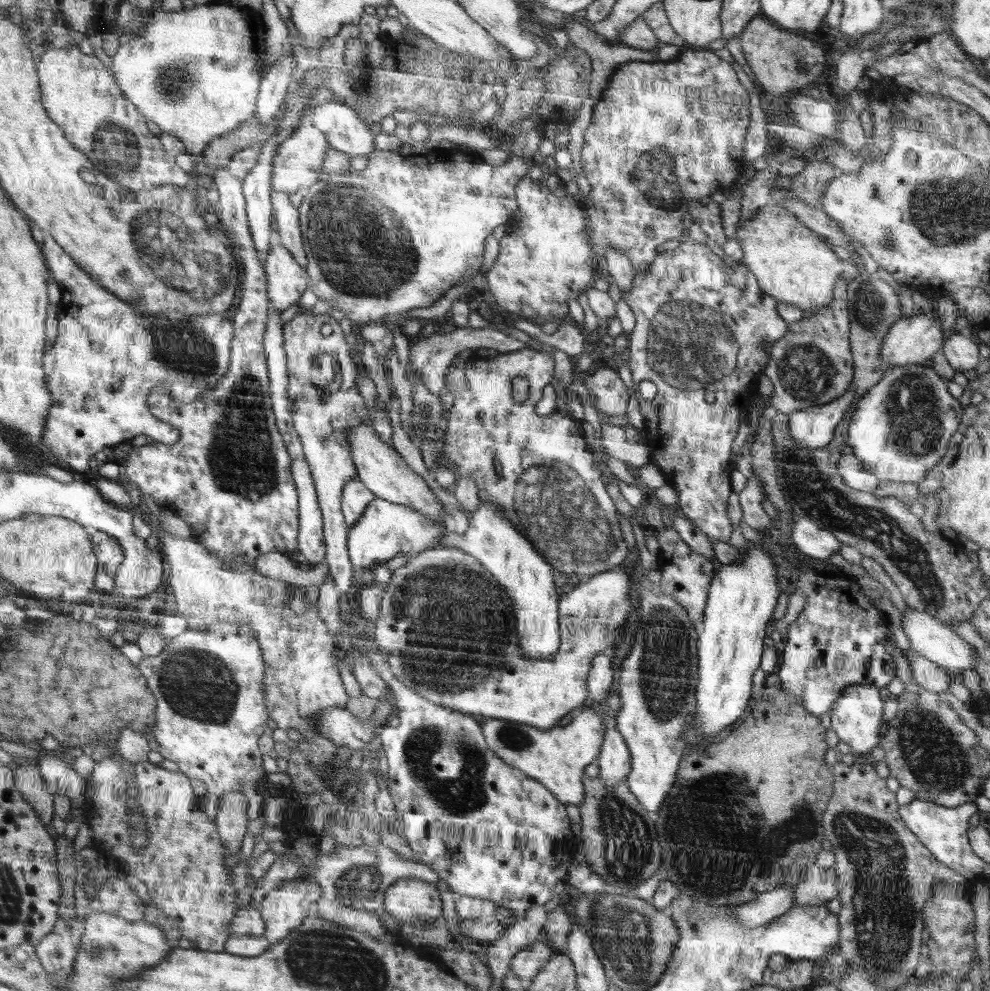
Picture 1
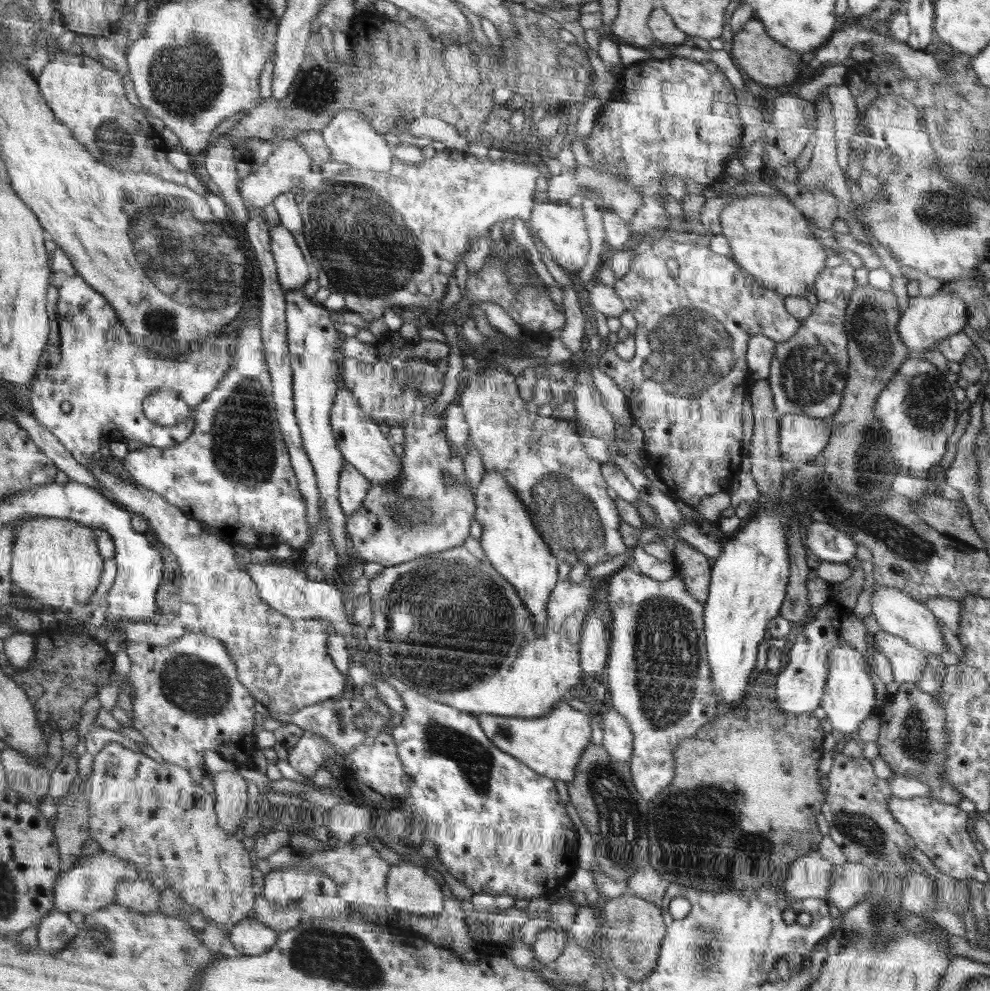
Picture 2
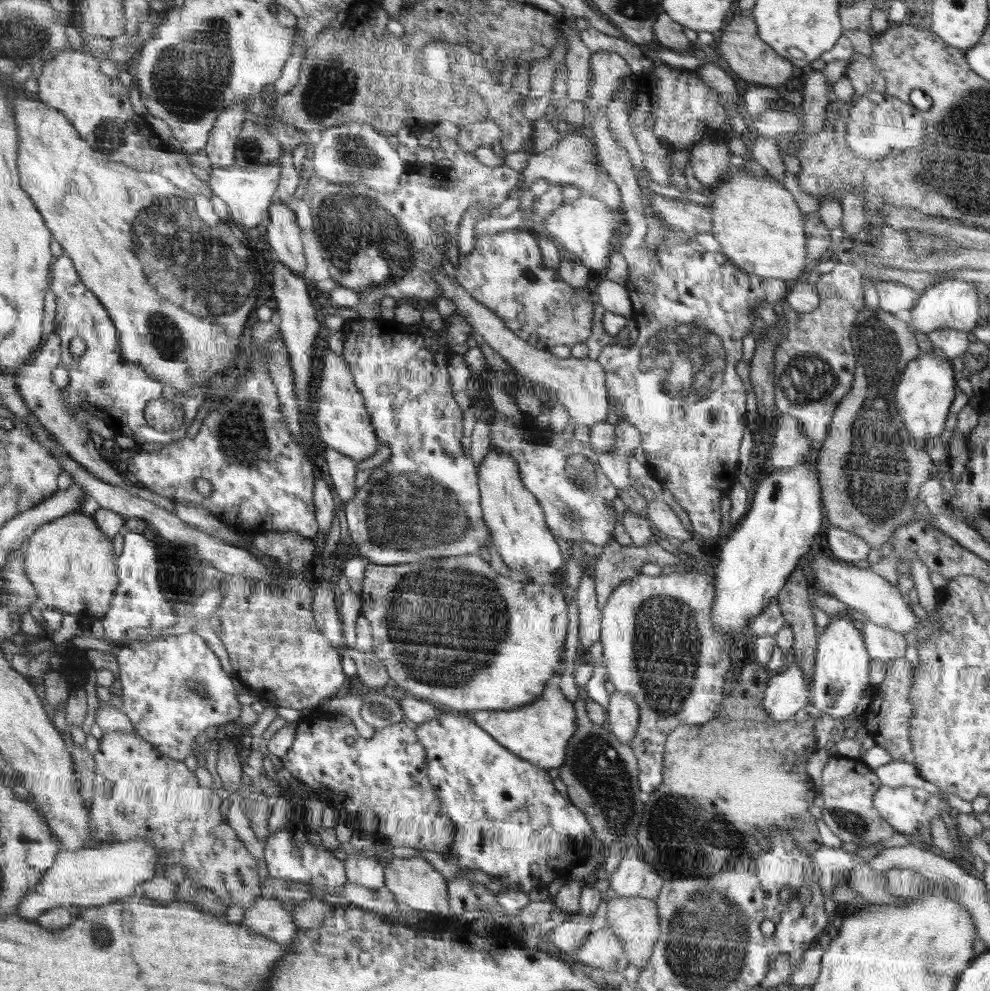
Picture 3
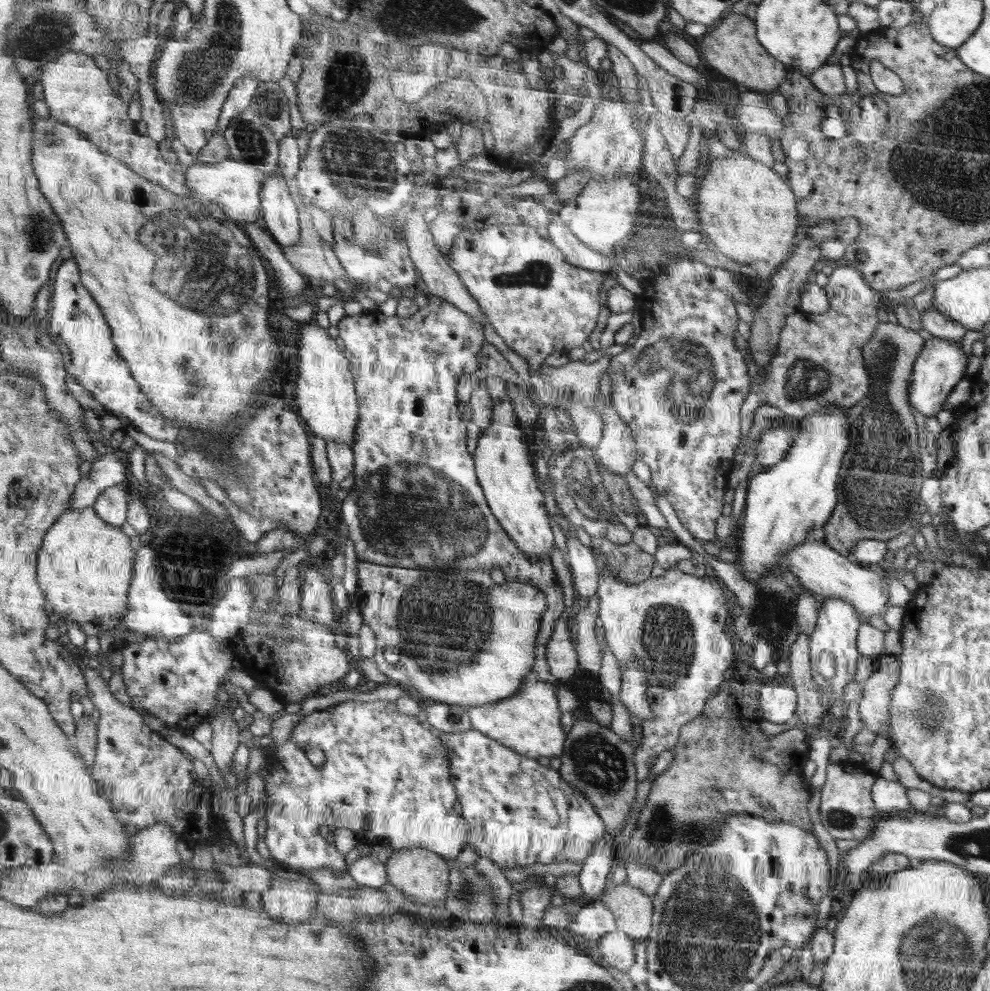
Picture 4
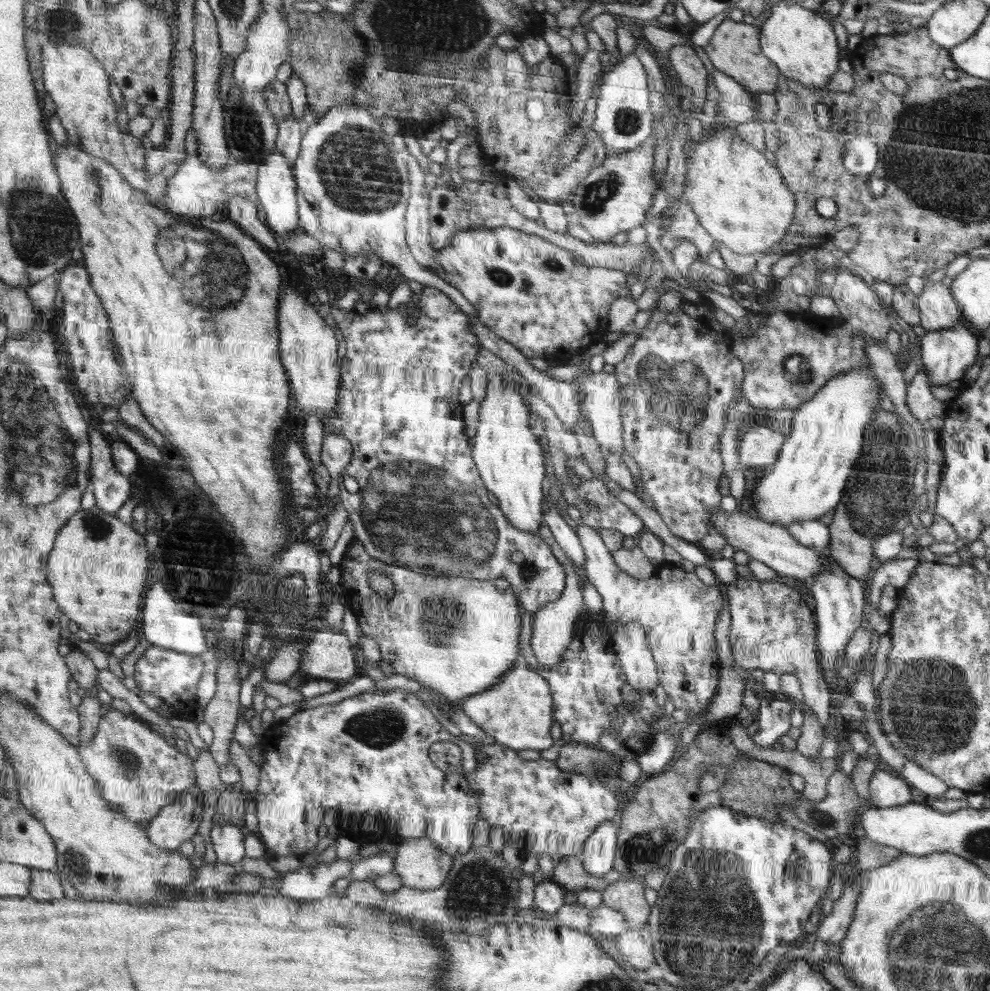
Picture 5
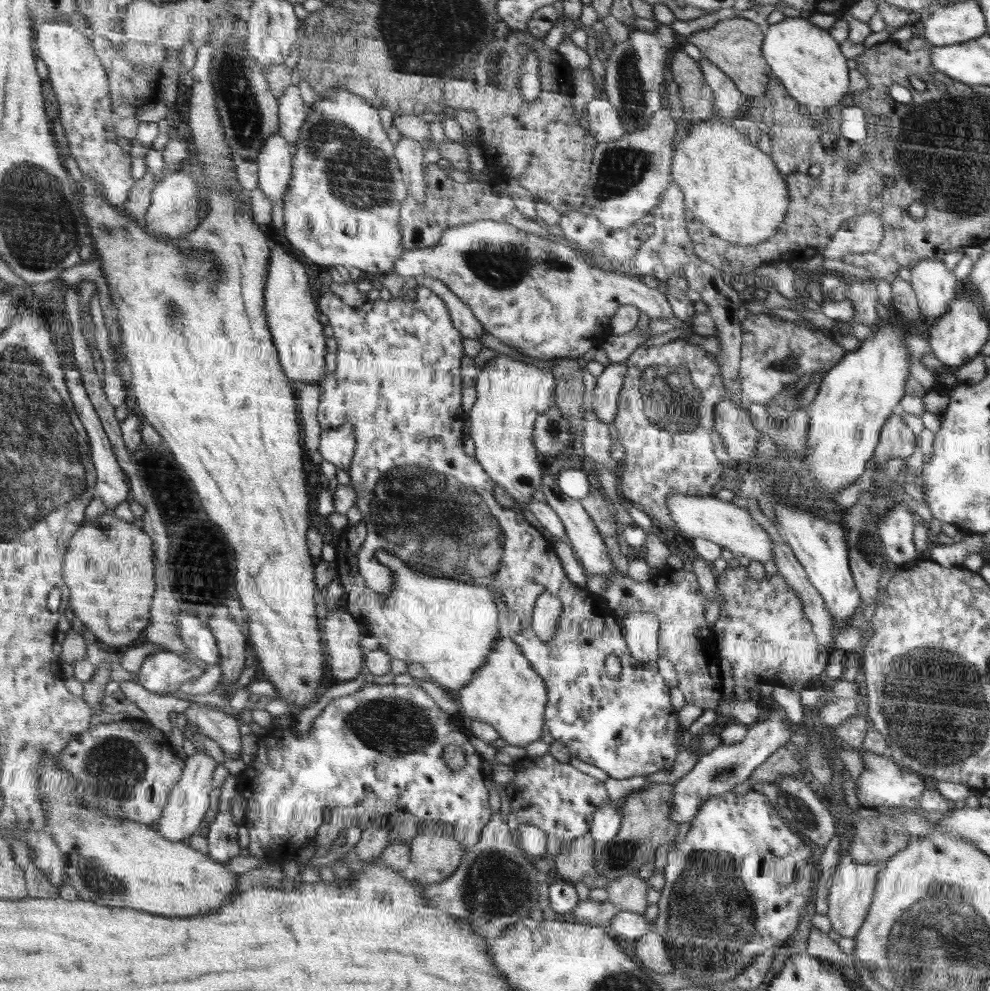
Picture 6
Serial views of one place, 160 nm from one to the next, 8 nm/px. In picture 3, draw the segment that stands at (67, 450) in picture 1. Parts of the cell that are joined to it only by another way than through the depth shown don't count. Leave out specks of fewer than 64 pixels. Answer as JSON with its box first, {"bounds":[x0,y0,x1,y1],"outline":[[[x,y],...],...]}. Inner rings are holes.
{"bounds":[51,254,208,448],"outline":[[[66,254],[57,257],[55,262],[55,268],[53,269],[51,289],[54,292],[56,302],[55,312],[55,324],[57,327],[54,332],[60,336],[61,352],[62,352],[62,364],[66,366],[66,370],[69,372],[70,383],[68,387],[61,388],[63,397],[67,400],[67,409],[80,409],[88,414],[94,415],[97,419],[102,420],[108,428],[114,430],[114,435],[122,434],[122,436],[129,436],[133,438],[137,444],[143,448],[156,448],[168,443],[184,439],[190,436],[190,425],[194,422],[200,406],[206,398],[206,391],[208,384],[198,386],[196,388],[189,388],[186,390],[176,390],[173,386],[164,384],[160,380],[155,380],[154,376],[151,376],[150,372],[146,369],[140,368],[138,365],[128,363],[127,358],[124,358],[122,353],[122,347],[120,340],[118,340],[118,331],[109,317],[107,310],[102,306],[102,303],[98,300],[98,297],[86,288],[83,281],[80,280],[79,271],[75,268],[74,262],[66,256]],[[80,336],[84,342],[86,342],[86,351],[82,354],[82,357],[78,362],[74,361],[69,344],[72,338]],[[158,398],[164,398],[164,400],[179,400],[183,404],[183,409],[186,415],[182,425],[172,432],[159,432],[158,430],[150,427],[144,419],[144,407],[150,400],[158,400]]]}

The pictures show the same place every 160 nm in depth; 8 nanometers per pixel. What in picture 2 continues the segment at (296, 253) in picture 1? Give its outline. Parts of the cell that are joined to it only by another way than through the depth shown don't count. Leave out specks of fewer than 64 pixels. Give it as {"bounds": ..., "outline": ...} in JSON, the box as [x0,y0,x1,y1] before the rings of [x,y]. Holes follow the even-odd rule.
{"bounds":[274,190,310,255],"outline":[[[295,190],[283,192],[282,195],[279,195],[274,200],[274,206],[280,216],[280,224],[284,228],[288,228],[288,231],[292,233],[294,239],[297,241],[296,243],[303,250],[304,255],[307,255],[310,252],[303,235],[303,222],[301,213],[299,212],[299,204],[294,200],[295,193]]]}

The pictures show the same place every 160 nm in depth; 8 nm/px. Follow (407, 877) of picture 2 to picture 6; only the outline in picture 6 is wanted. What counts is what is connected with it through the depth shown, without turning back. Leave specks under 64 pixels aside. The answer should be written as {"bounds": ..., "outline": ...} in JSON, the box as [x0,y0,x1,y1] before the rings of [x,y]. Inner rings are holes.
{"bounds":[409,826,468,885],"outline":[[[432,826],[420,831],[409,846],[416,868],[414,881],[431,885],[446,880],[463,862],[468,849],[452,836],[452,829]]]}

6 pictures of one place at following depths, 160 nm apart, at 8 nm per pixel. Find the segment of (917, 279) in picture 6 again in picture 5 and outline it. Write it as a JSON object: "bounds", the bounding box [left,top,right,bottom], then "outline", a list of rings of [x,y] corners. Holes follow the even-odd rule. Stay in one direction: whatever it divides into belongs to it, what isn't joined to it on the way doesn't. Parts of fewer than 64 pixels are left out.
{"bounds":[918,277,961,331],"outline":[[[924,277],[925,285],[918,296],[920,322],[926,331],[939,331],[952,328],[960,322],[961,312],[958,303],[951,295],[950,287],[942,281],[928,281]]]}

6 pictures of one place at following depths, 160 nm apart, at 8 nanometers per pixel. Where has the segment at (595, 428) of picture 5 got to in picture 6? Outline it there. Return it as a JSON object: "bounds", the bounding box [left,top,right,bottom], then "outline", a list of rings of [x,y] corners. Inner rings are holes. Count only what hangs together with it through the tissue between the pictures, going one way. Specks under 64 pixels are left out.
{"bounds":[587,362,627,426],"outline":[[[624,362],[610,364],[597,377],[596,388],[589,393],[587,404],[596,413],[597,418],[608,426],[615,419],[626,376],[627,365]]]}

